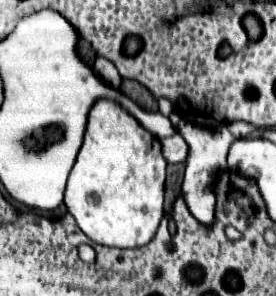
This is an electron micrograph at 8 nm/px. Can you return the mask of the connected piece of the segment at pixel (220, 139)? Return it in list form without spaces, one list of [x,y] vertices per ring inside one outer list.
[[[182,119],[178,123],[178,133],[188,143],[188,157],[186,157],[186,173],[182,183],[182,197],[190,209],[190,213],[202,223],[204,227],[210,227],[214,223],[214,209],[216,209],[216,179],[220,173],[220,167],[226,167],[226,155],[230,145],[234,143],[234,135],[226,125],[220,127],[204,127],[190,123]]]

